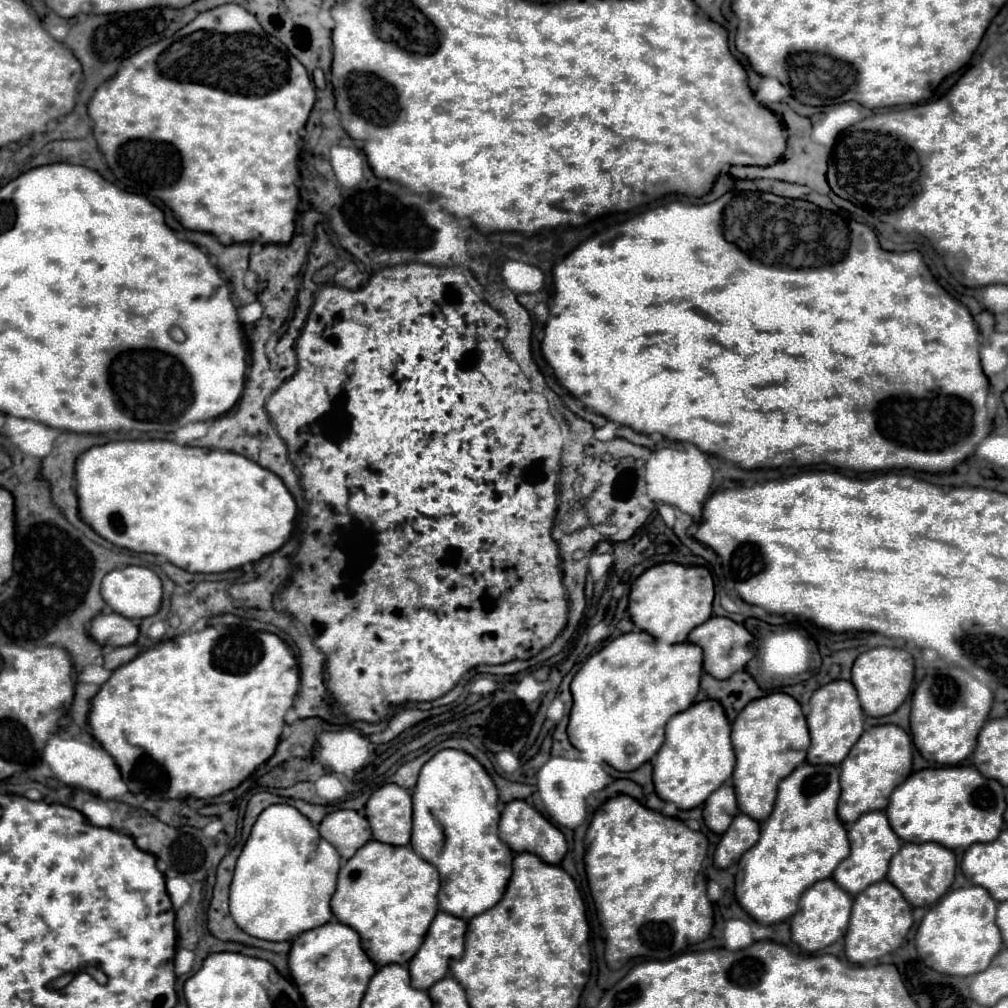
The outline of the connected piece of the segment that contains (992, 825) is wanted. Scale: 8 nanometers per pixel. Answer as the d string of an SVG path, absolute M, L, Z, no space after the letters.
M931 767L911 773L889 797L885 815L891 829L907 843L939 843L947 849L967 849L977 841L993 841L1003 827L1005 789L973 767Z

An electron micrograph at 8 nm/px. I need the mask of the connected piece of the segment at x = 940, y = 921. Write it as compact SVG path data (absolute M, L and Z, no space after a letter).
M971 885L949 891L935 907L927 911L917 929L915 947L921 961L933 971L953 977L967 977L985 971L1003 945L995 923L995 913L997 903L981 887Z

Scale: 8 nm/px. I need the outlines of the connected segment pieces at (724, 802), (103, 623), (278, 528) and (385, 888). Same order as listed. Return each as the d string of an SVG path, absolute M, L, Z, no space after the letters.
M725 783L715 793L711 793L709 799L705 801L703 821L713 833L725 833L737 811L739 809L737 809L737 799L733 797L733 787Z
M117 613L97 615L91 619L89 637L97 641L101 647L103 645L113 645L113 647L131 645L137 641L137 635L139 635L139 627L135 625L135 621L121 617Z
M165 439L115 441L87 449L75 465L81 519L103 539L137 553L163 555L191 573L223 573L277 551L293 531L297 505L283 481L255 461L219 449L177 445Z
M367 841L339 869L337 891L331 897L331 911L343 925L355 929L367 957L381 965L405 965L421 947L421 941L439 911L439 873L411 847Z

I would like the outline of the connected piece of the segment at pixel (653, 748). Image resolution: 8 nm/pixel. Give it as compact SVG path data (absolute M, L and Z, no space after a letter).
M645 631L625 633L613 639L599 653L591 655L571 681L573 707L567 725L571 745L581 753L593 751L615 771L635 771L645 761L649 761L663 745L667 721L693 705L699 691L701 671L701 649L697 649L697 645L667 645Z

